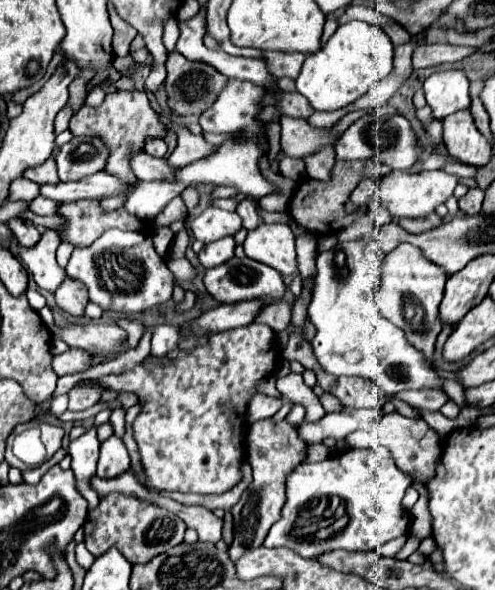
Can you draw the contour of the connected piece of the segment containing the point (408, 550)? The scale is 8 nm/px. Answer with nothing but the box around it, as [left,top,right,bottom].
[395,534,420,560]

